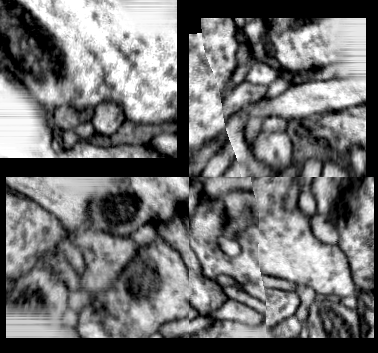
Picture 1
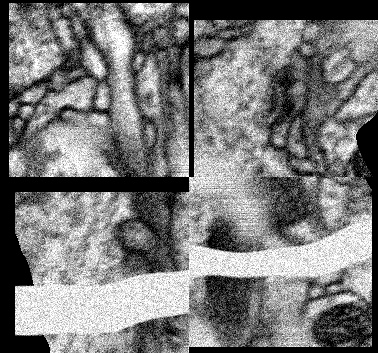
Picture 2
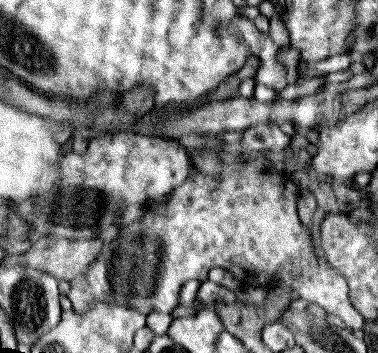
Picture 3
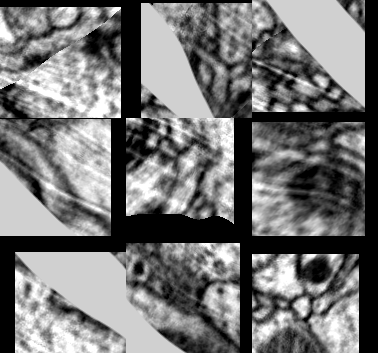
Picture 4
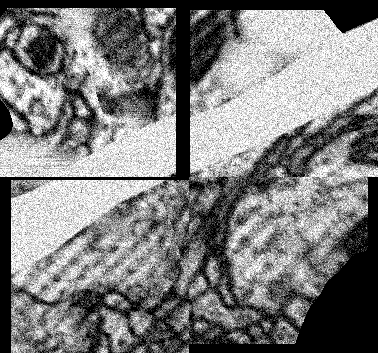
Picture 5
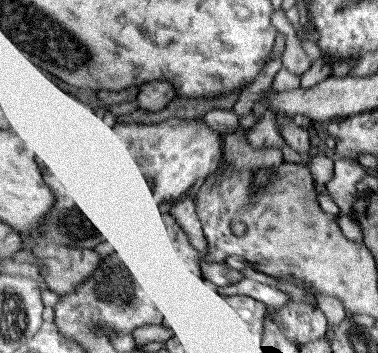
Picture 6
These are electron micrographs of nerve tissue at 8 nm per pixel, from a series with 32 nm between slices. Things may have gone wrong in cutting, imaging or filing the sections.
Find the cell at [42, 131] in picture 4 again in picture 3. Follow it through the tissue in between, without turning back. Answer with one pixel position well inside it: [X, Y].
[62, 132]

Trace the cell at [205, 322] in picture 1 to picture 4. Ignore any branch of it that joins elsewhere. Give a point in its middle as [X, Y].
[302, 306]

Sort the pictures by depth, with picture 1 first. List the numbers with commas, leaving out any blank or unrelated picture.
1, 6, 5, 2, 3, 4

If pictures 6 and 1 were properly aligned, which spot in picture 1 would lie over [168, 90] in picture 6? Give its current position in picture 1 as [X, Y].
[120, 111]

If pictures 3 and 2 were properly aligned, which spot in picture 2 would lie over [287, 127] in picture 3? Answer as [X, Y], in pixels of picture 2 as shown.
[135, 63]

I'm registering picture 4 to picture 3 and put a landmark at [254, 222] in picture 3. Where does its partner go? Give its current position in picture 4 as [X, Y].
[59, 87]

